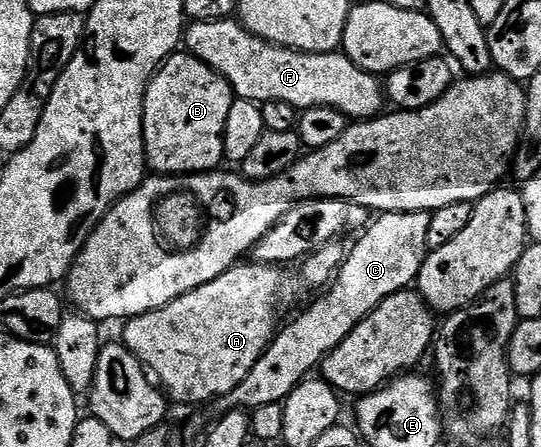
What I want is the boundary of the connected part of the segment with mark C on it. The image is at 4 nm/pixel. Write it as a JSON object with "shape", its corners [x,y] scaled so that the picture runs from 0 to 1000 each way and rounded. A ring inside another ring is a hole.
{"shape":[[[730,474],[699,477],[667,517],[660,541],[643,553],[636,586],[623,617],[599,651],[588,676],[579,676],[536,729],[521,727],[505,749],[505,763],[479,796],[471,823],[457,832],[457,850],[407,893],[410,919],[449,915],[458,922],[486,913],[486,904],[525,902],[527,888],[591,821],[593,808],[715,662],[758,647],[771,629],[771,613],[786,588],[795,555],[789,519],[797,503],[797,477]]]}

